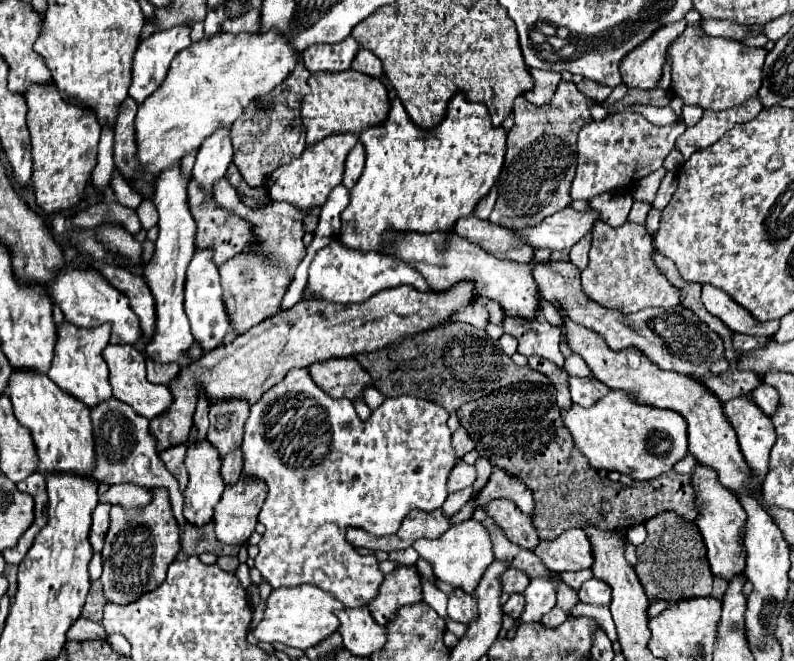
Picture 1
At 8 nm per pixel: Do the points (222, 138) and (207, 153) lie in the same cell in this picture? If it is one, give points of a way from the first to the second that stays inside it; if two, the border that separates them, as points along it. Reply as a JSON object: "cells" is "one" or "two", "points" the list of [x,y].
{"cells":"one","points":[[217,146]]}

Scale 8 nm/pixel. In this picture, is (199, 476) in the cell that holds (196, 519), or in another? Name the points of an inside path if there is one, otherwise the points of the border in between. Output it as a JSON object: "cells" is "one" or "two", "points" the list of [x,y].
{"cells":"one","points":[[208,503],[200,487]]}

